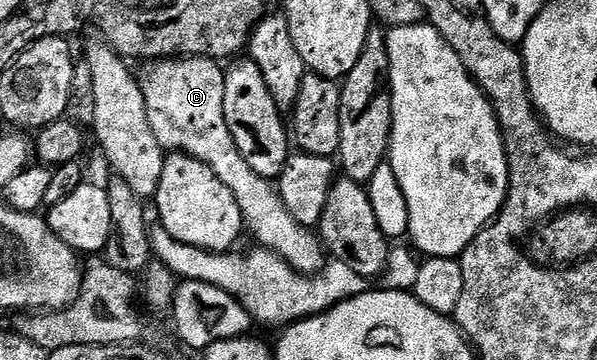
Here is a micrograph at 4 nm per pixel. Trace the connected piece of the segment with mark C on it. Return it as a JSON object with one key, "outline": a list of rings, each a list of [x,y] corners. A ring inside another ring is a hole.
{"outline":[[[187,56],[185,58],[167,58],[165,60],[152,60],[141,65],[142,69],[137,69],[136,75],[138,85],[144,96],[144,106],[148,112],[148,123],[152,132],[156,136],[157,142],[170,152],[183,152],[185,156],[191,156],[207,164],[232,190],[236,202],[242,211],[244,228],[247,233],[258,239],[257,243],[261,247],[267,248],[270,252],[275,252],[284,262],[288,262],[290,268],[295,268],[297,272],[302,272],[305,276],[310,276],[314,272],[319,272],[324,267],[328,259],[328,253],[323,247],[321,239],[309,227],[301,225],[288,212],[283,204],[275,185],[266,180],[236,150],[236,142],[232,142],[232,134],[228,134],[228,125],[224,120],[224,78],[226,73],[223,65],[219,61],[208,56]]]}

